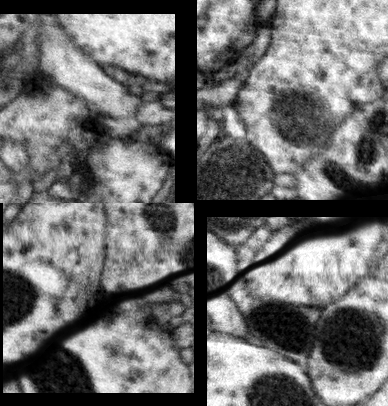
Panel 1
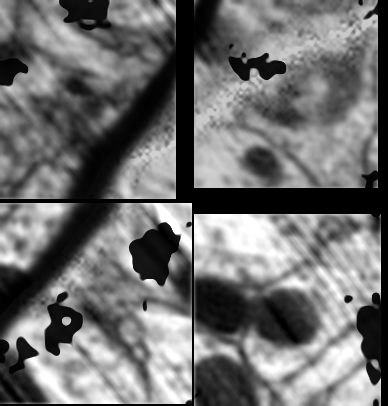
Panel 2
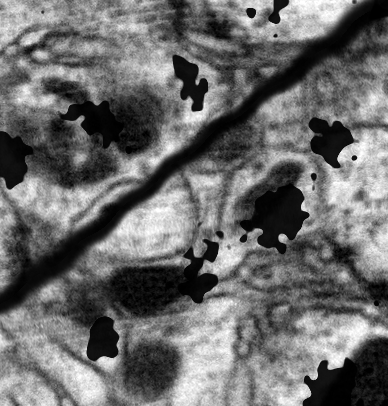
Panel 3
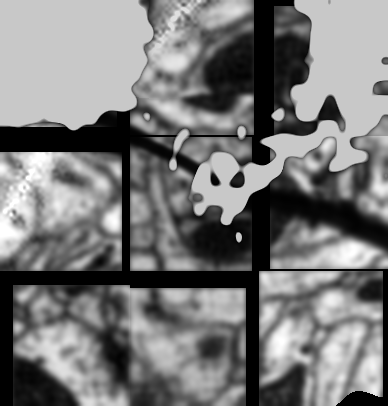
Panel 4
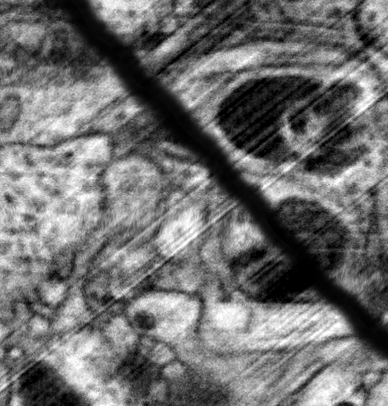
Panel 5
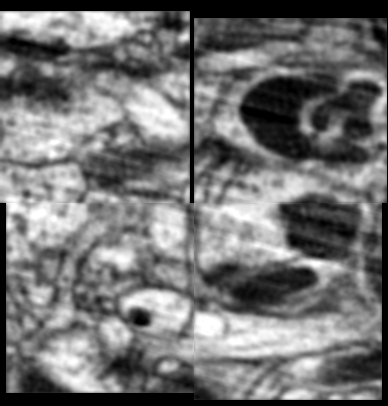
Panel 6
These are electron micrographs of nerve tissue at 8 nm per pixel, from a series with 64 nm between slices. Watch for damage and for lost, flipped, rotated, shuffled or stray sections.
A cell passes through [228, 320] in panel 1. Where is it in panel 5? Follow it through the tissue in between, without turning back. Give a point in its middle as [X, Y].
[182, 234]

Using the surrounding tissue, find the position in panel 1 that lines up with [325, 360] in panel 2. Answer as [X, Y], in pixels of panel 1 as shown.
[387, 388]

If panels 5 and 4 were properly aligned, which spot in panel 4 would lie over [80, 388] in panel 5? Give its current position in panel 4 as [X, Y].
[61, 382]

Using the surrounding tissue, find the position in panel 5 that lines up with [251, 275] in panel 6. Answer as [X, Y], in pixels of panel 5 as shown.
[280, 261]

